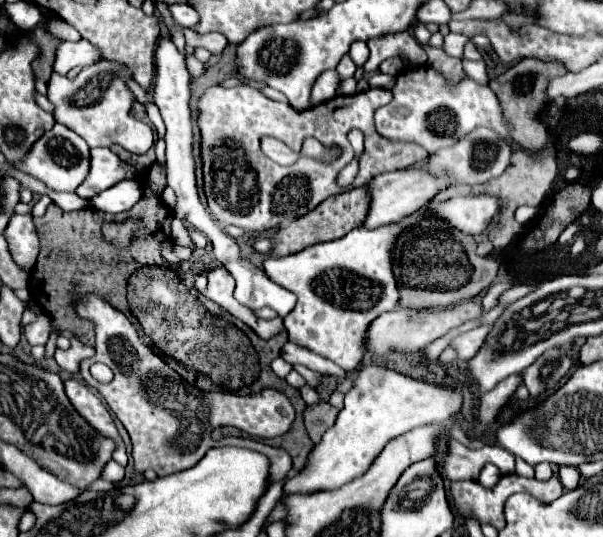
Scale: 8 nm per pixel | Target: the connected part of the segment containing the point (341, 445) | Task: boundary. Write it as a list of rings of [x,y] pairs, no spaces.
[[[385,366],[361,368],[353,388],[345,394],[345,408],[337,422],[323,434],[323,440],[309,452],[305,468],[285,484],[287,494],[333,490],[365,474],[381,448],[411,428],[451,420],[461,410],[461,390],[431,384],[427,380],[405,376]]]

